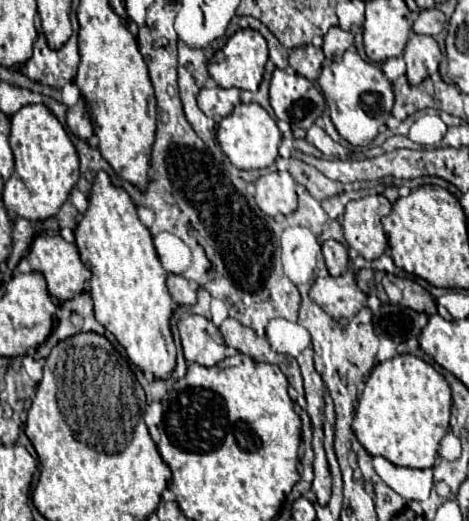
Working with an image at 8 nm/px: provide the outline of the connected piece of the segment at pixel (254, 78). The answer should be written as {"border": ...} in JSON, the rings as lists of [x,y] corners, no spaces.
{"border":[[[237,30],[229,38],[225,48],[213,56],[213,64],[209,64],[209,74],[221,88],[239,88],[239,90],[257,92],[257,88],[263,80],[265,62],[267,62],[265,38],[257,30]]]}

